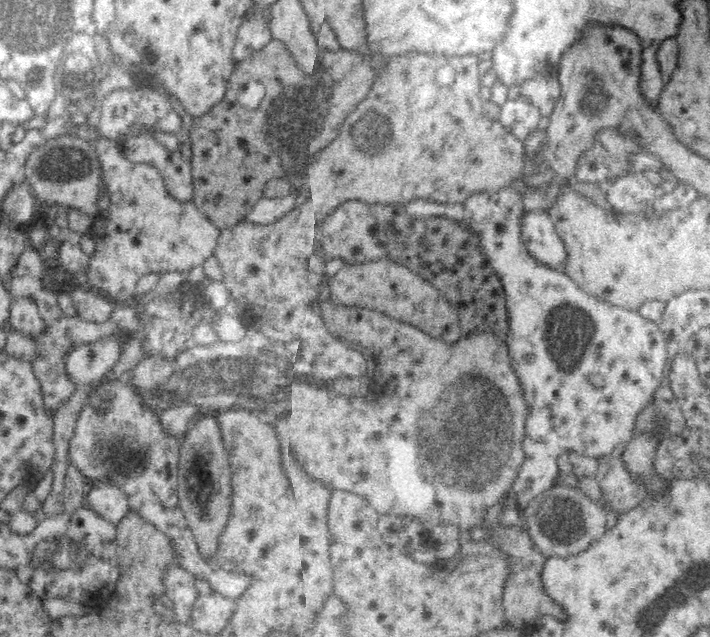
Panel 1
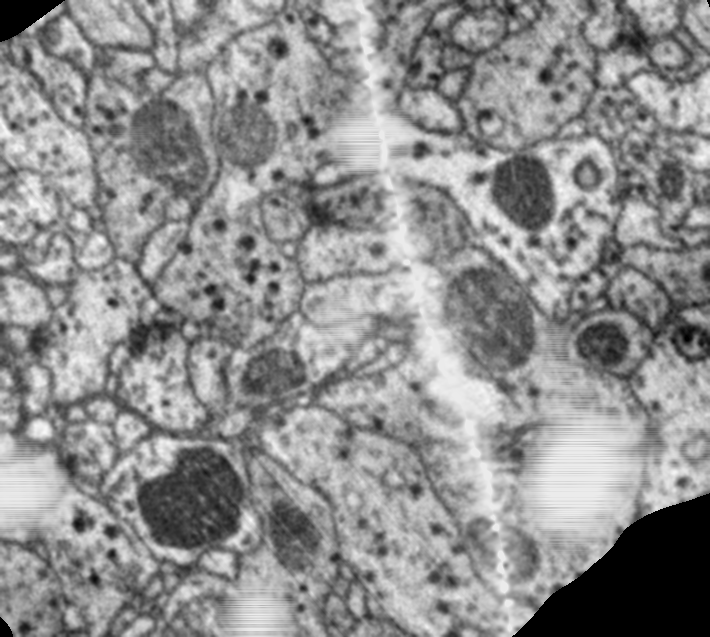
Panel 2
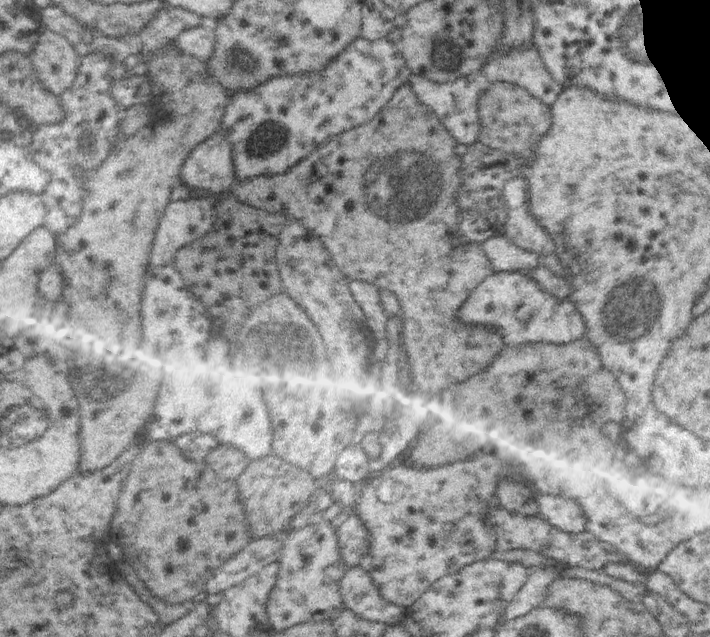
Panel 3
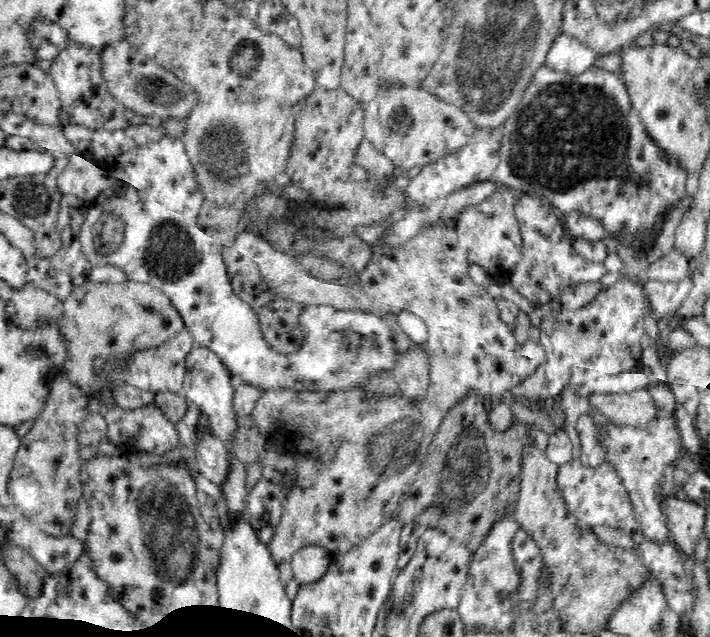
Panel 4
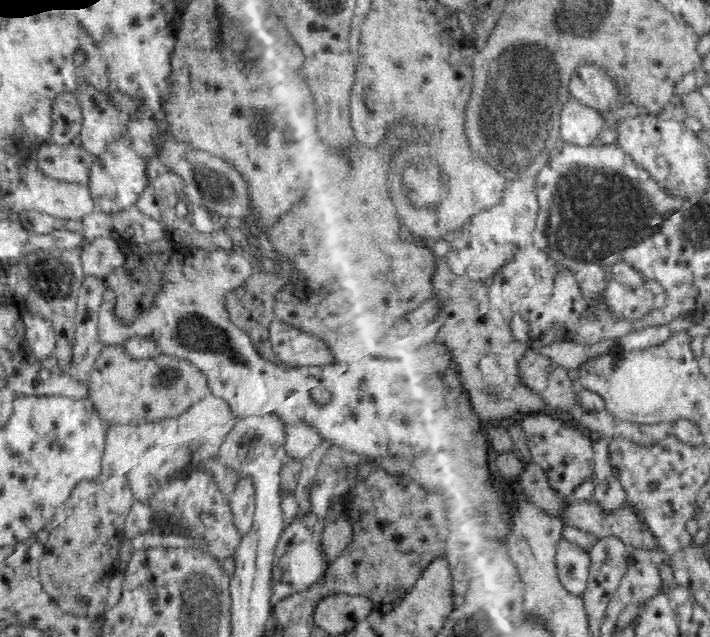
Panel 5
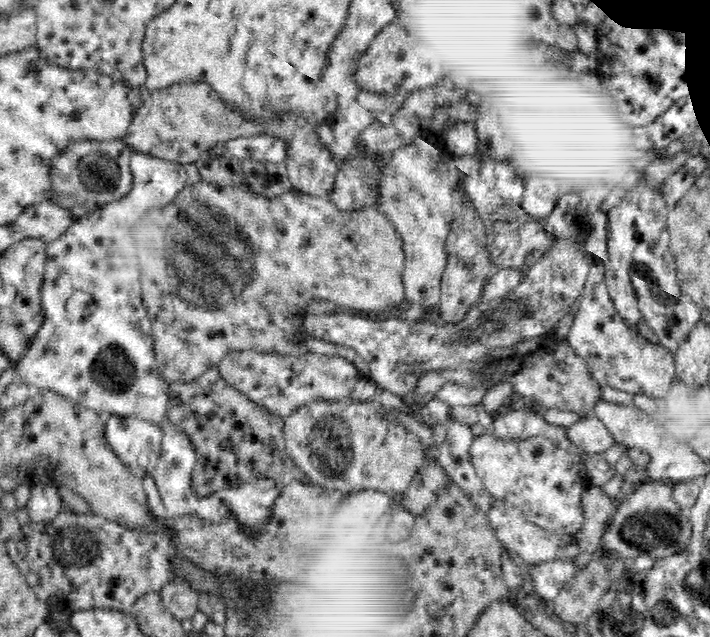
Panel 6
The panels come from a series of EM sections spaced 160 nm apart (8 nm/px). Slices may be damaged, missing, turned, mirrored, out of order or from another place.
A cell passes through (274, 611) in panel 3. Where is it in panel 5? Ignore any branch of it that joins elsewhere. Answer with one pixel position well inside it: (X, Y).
(661, 384)

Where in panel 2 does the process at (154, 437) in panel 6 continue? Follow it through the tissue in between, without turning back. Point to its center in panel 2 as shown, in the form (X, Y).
(426, 107)

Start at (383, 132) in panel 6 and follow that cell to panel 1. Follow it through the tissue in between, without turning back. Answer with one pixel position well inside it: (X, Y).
(115, 440)

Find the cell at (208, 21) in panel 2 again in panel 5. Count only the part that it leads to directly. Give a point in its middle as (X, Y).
(336, 613)

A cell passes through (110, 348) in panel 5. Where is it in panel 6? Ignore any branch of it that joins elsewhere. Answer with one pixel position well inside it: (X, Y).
(50, 440)

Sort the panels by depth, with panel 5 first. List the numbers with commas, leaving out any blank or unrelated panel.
5, 4, 2, 1, 6, 3

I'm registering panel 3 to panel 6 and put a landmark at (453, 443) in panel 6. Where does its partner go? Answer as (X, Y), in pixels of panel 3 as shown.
(328, 498)

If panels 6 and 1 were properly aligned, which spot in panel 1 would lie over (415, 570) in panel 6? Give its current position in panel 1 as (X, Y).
(272, 137)

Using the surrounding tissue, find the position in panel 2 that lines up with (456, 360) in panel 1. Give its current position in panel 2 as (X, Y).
(437, 263)

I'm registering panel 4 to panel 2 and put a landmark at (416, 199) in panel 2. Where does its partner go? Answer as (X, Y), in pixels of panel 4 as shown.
(246, 302)

